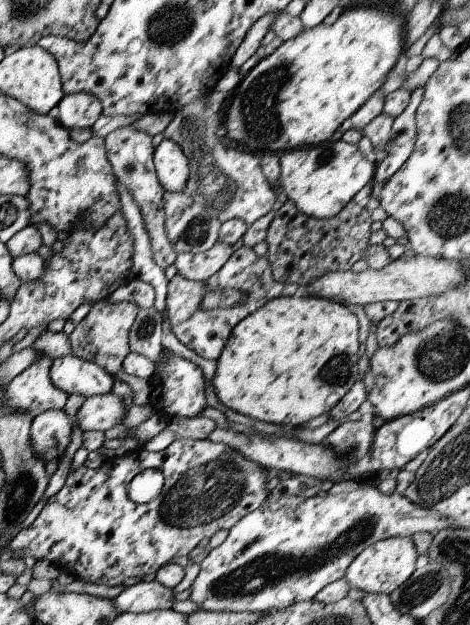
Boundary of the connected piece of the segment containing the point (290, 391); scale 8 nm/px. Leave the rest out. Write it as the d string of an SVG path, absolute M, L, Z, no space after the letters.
M279 296L233 327L212 383L219 401L241 415L290 429L327 413L358 379L360 323L351 308L322 297Z

